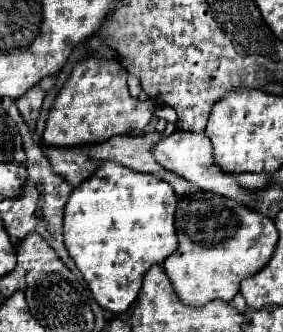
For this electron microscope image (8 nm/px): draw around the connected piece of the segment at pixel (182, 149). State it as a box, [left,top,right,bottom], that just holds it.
[153,131,253,205]

